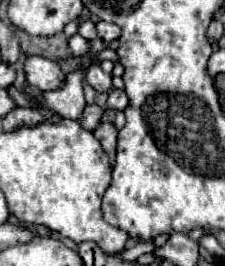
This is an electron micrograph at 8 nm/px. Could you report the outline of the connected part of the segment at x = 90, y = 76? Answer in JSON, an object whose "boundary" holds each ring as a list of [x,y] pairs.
{"boundary":[[[93,63],[85,75],[87,83],[95,89],[95,91],[109,91],[111,89],[111,75],[107,75],[97,63]]]}

